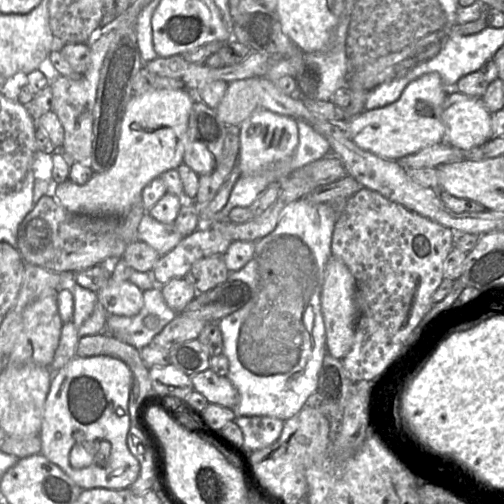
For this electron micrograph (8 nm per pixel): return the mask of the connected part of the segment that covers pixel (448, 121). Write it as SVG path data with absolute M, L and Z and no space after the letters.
M450 89L443 108L445 141L456 148L470 150L493 138L492 113L482 99Z

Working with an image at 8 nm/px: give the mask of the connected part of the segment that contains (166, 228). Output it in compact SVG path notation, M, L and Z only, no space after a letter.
M148 213L141 219L137 230L137 240L149 244L161 256L174 249L183 238L174 223L161 223Z

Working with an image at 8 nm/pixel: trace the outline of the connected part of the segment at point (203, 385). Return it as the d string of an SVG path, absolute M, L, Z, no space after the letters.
M210 369L191 377L193 388L202 394L210 404L234 408L239 401L239 393L228 377L217 375Z

